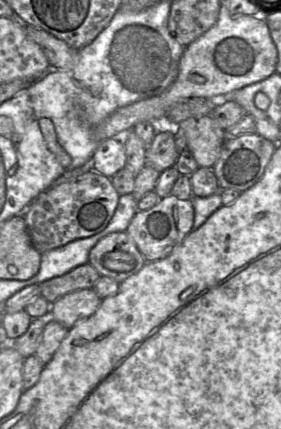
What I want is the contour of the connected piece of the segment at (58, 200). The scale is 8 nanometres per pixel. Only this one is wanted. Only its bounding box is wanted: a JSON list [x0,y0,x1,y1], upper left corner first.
[23,169,119,253]

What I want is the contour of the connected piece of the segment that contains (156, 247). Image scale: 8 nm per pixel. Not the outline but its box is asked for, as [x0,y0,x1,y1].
[127,194,194,262]

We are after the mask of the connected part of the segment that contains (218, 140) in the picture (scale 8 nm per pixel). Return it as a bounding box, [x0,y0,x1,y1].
[179,115,227,168]

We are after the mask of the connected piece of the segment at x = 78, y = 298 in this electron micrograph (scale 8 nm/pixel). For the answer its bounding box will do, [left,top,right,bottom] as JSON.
[49,288,101,329]

